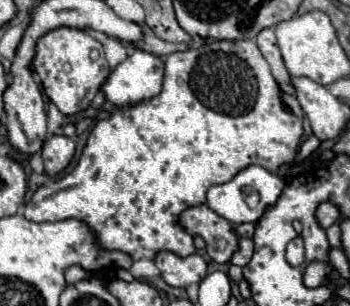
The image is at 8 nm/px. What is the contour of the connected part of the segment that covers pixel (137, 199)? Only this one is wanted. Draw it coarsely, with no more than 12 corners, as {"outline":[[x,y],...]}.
{"outline":[[256,42],[164,62],[26,202],[102,250],[194,254],[210,186],[304,136]]}

